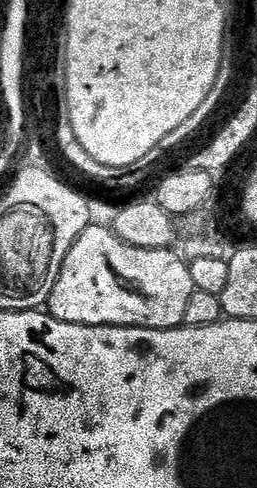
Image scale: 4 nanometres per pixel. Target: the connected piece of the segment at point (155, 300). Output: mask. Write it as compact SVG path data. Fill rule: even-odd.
M88 226L64 257L48 314L56 321L89 327L147 327L153 331L181 327L195 289L189 262L176 252L140 249L128 245L109 226Z

